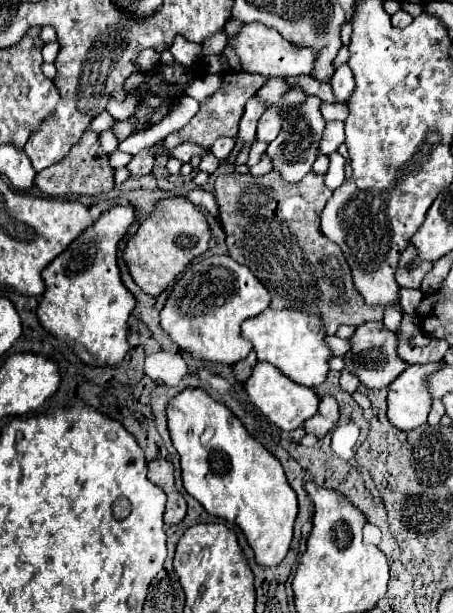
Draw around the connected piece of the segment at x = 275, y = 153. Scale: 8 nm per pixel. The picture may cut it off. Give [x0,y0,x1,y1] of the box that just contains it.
[266,95,326,183]

